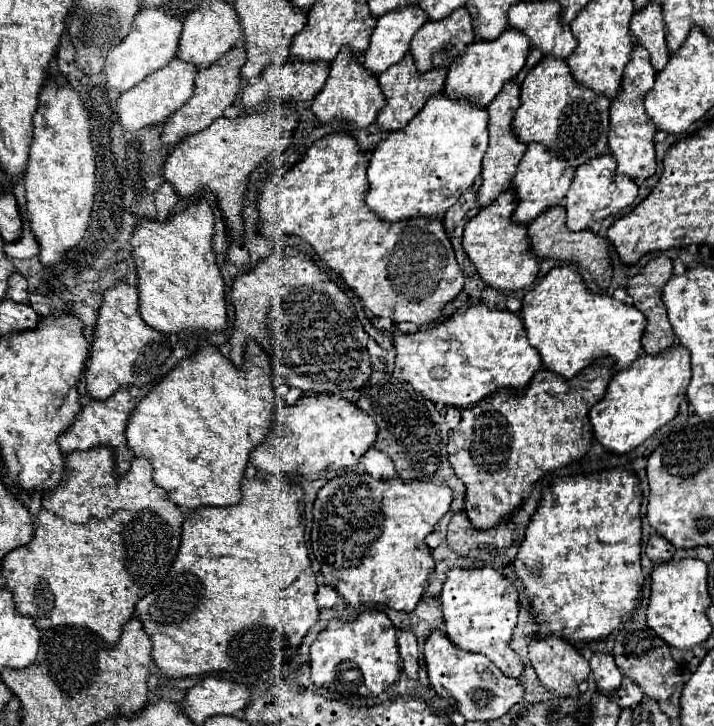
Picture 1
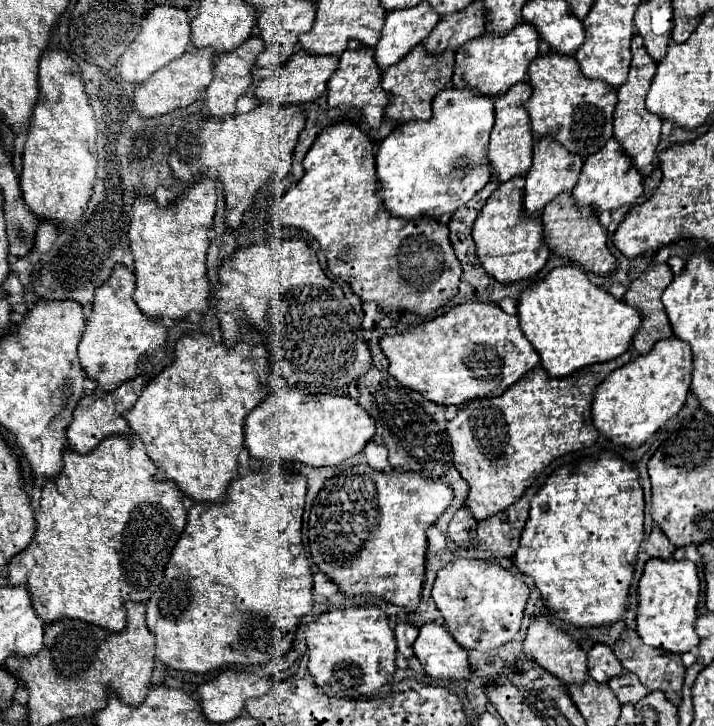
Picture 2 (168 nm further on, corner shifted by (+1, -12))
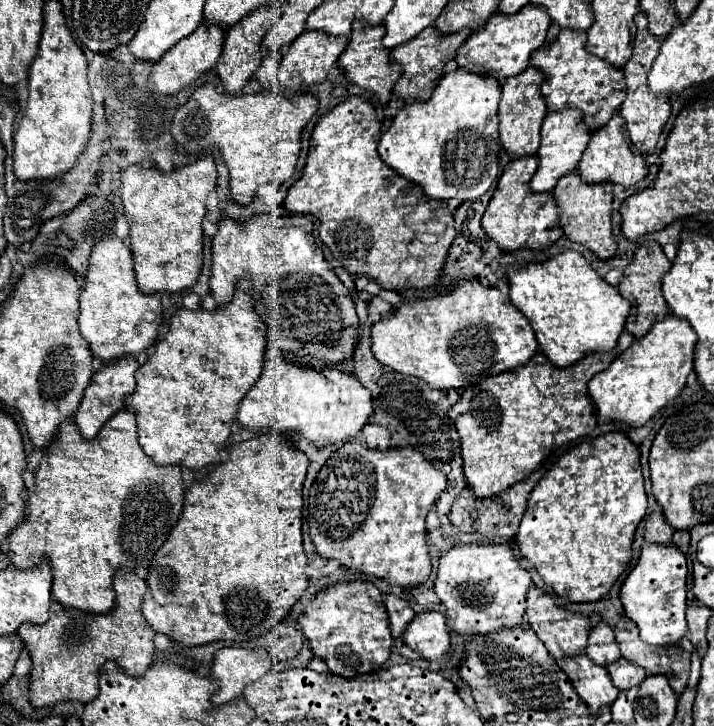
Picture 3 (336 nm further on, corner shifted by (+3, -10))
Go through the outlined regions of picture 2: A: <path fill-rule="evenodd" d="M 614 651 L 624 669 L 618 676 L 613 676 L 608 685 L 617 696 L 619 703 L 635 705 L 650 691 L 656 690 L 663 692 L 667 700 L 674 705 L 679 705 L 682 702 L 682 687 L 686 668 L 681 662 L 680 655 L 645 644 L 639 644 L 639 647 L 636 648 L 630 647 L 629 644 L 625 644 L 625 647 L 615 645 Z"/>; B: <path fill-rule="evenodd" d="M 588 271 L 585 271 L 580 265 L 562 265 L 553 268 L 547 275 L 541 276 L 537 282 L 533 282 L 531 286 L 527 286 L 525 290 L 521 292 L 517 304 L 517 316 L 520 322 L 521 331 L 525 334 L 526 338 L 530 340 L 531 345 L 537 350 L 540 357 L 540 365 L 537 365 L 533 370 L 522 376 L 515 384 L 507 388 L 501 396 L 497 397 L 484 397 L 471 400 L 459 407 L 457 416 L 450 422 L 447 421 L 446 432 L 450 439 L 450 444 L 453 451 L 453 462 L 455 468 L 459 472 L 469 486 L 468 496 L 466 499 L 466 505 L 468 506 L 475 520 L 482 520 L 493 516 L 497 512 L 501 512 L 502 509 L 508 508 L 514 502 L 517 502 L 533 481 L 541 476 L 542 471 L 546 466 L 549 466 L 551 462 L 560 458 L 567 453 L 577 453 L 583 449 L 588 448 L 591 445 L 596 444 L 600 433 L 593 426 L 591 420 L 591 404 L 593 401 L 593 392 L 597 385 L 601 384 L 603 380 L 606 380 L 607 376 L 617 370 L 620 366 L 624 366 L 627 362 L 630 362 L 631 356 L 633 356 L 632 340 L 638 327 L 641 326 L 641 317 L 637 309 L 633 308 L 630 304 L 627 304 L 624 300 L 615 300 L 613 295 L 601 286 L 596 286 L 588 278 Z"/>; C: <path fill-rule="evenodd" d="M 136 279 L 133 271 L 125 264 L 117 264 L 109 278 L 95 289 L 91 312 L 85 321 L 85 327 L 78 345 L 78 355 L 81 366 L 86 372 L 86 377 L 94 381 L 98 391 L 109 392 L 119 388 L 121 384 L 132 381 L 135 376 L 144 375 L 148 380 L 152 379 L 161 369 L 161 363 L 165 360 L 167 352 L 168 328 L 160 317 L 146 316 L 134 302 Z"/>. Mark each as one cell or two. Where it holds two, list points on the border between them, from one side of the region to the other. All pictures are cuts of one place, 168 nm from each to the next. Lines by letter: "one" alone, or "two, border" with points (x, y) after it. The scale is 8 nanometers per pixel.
A: two, border (623, 669), (632, 671), (649, 691)
B: two, border (631, 347), (611, 359), (584, 365), (569, 375), (560, 377), (552, 377), (541, 364)
C: one

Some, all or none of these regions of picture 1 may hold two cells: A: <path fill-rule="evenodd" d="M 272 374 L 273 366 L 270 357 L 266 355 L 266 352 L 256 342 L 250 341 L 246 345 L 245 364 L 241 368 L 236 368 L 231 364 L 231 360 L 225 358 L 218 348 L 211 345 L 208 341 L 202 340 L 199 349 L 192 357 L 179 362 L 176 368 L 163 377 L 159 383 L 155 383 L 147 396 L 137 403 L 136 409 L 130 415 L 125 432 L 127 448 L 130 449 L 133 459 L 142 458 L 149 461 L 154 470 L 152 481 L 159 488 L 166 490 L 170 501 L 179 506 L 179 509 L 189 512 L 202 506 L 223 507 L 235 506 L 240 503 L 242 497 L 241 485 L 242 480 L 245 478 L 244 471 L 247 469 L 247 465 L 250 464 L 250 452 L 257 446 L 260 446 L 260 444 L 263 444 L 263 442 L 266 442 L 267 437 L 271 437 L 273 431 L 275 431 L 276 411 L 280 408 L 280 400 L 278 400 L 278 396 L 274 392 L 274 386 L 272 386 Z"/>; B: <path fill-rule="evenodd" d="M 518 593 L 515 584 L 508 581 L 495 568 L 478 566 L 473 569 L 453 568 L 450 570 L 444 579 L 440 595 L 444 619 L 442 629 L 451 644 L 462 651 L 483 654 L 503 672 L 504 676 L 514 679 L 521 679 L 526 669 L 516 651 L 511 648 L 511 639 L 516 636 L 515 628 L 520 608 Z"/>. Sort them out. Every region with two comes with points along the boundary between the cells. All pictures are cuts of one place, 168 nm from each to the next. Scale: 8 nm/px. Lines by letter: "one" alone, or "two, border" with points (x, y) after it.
A: one
B: one

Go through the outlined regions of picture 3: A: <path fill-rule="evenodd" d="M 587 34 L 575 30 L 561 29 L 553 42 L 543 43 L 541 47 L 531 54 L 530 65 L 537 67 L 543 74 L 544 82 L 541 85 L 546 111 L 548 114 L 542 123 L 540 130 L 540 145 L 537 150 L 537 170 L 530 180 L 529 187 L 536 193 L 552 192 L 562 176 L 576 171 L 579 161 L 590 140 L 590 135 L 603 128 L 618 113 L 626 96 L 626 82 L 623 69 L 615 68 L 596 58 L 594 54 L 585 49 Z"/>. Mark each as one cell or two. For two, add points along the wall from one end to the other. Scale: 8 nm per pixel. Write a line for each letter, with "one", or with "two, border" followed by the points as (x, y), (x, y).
A: two, border (548, 113), (568, 107), (578, 109), (582, 113), (582, 121), (589, 135)

